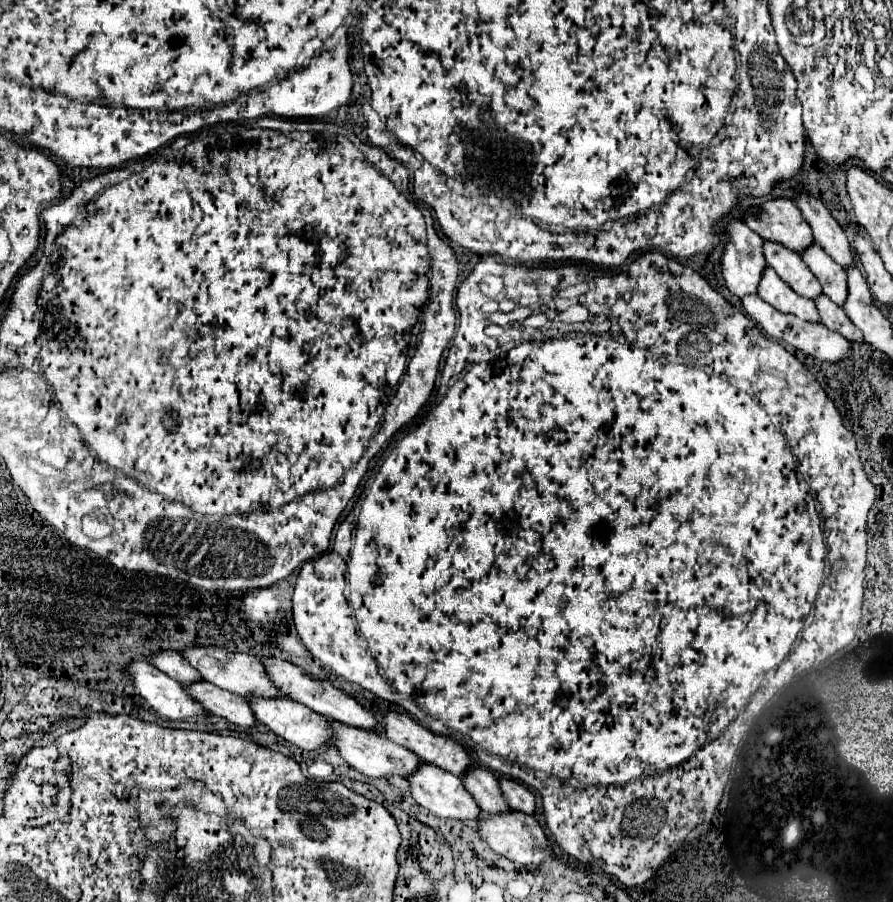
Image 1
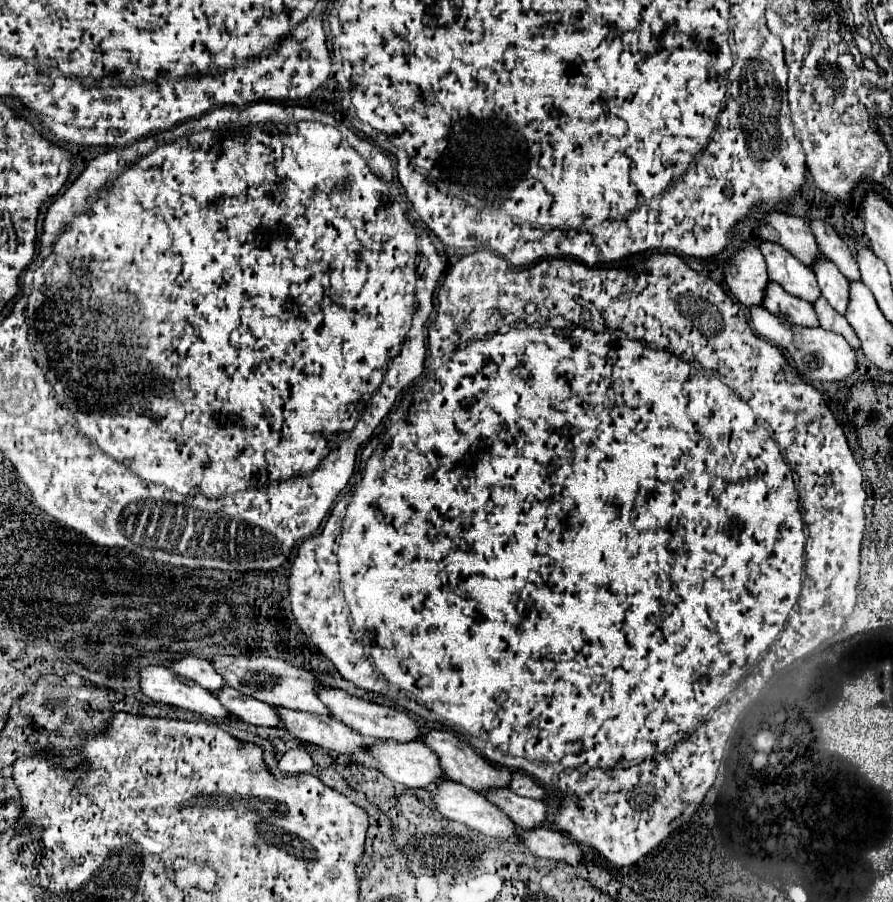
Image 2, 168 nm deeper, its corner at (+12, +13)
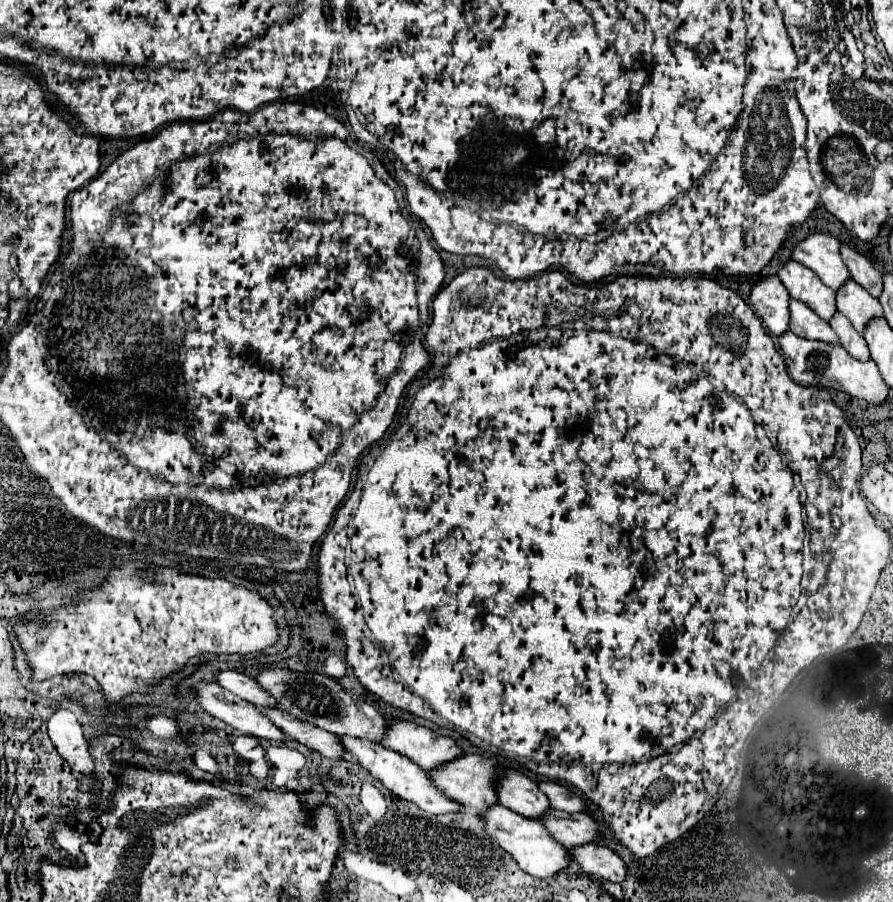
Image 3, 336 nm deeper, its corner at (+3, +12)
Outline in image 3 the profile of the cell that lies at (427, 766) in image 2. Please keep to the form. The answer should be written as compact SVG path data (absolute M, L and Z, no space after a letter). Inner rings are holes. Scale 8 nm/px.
M462 754L456 760L450 760L446 764L436 766L434 770L428 770L426 774L434 782L434 786L438 786L438 790L442 790L442 794L446 798L462 804L464 808L472 808L472 812L474 812L474 808L486 808L486 806L498 803L494 786L492 786L494 766L496 766L496 760L484 758L480 754Z

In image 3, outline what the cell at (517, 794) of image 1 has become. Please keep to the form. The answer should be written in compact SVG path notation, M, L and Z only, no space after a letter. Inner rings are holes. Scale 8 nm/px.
M540 782L538 788L550 798L550 806L564 810L564 812L586 812L586 806L582 802L580 796L576 796L574 792L570 792L566 786L558 784L558 782Z

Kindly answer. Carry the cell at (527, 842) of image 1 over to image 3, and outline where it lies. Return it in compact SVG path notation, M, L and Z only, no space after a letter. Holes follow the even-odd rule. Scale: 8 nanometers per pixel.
M594 842L586 846L574 846L570 850L570 858L586 872L598 878L606 878L610 882L622 882L626 876L626 866L620 856L616 856L606 846L596 846Z

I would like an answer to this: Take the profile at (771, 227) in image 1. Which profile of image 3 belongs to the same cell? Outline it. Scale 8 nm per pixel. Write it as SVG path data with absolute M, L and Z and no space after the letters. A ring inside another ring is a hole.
M814 232L792 248L792 258L814 270L826 286L838 290L838 286L850 278L850 272L844 266L838 248L840 242L834 236Z

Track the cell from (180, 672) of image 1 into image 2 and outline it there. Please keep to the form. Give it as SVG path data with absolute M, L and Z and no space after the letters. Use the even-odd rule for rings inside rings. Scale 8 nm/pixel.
M187 655L185 659L175 661L171 669L181 677L189 677L191 681L197 681L211 693L217 693L221 687L225 687L225 679L215 671L211 661Z

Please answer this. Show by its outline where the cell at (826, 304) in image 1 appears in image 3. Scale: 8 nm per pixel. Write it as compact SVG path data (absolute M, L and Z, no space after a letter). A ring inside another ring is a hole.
M834 314L832 320L830 320L830 326L832 330L838 334L840 338L840 344L848 350L850 356L858 358L858 360L868 360L870 358L870 352L868 352L868 346L866 346L866 340L864 336L860 336L854 326L848 322L848 318L844 314Z

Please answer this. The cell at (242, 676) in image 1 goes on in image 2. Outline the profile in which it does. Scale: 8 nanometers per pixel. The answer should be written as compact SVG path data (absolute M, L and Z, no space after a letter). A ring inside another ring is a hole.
M215 657L213 659L215 669L225 677L227 685L233 689L239 689L241 693L255 697L271 707L285 707L293 711L305 711L305 713L317 713L317 715L331 715L329 709L319 701L317 697L317 677L311 671L293 667L291 663L283 659L271 659L271 657Z

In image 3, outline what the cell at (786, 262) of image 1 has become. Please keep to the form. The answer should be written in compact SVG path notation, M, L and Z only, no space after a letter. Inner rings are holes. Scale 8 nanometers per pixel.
M788 260L780 270L778 278L786 286L792 298L806 302L820 318L830 320L836 312L836 292L826 288L826 284L820 282L820 278L808 270L806 266L800 266L796 260Z

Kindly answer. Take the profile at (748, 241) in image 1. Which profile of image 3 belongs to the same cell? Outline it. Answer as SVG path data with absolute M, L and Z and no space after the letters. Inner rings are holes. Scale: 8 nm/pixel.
M776 276L760 278L750 292L752 308L772 336L788 330L788 298L788 290Z

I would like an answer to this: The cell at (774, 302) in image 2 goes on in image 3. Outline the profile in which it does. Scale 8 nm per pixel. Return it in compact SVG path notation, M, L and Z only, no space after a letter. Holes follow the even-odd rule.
M790 298L790 324L788 326L794 334L800 334L802 338L838 344L838 336L834 334L830 324L824 322L822 318L818 318L818 314L814 314L814 310L810 310L810 306L806 306L804 302L798 302L794 298Z

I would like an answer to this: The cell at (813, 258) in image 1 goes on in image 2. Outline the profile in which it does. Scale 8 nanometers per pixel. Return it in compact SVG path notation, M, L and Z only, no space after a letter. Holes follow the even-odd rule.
M821 257L815 265L815 275L819 281L821 293L829 301L829 305L837 313L845 313L847 303L849 303L849 281L841 275L837 265L831 263L829 259Z

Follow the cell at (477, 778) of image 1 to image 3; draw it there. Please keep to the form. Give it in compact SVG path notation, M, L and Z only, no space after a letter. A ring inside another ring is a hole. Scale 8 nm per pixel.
M550 808L548 814L540 818L540 822L554 836L554 840L558 840L566 848L586 844L586 842L598 842L596 822L584 812L570 814L570 812Z

